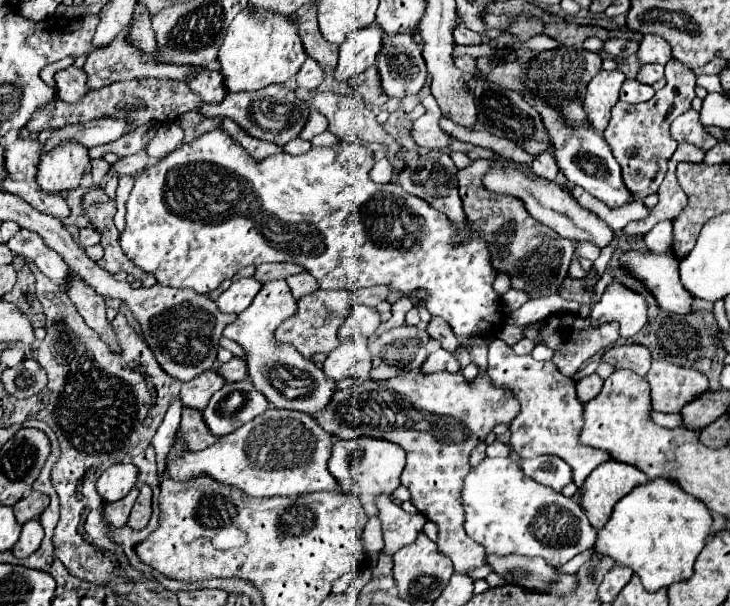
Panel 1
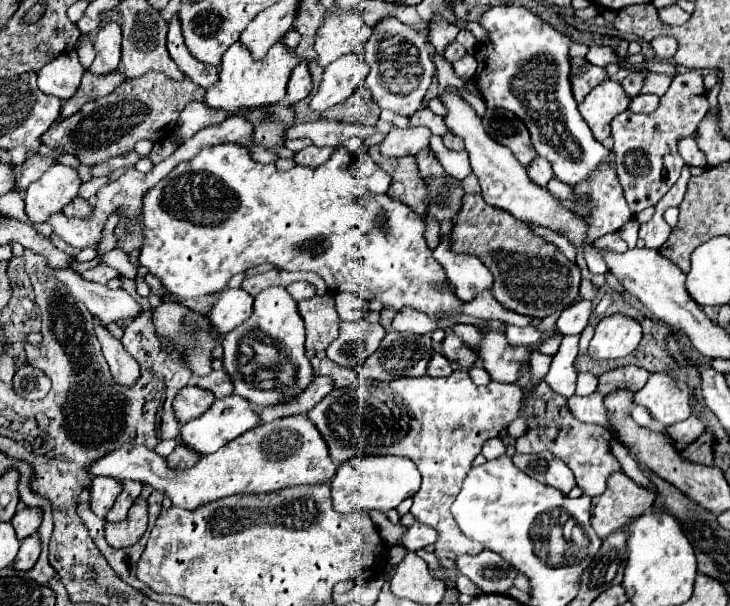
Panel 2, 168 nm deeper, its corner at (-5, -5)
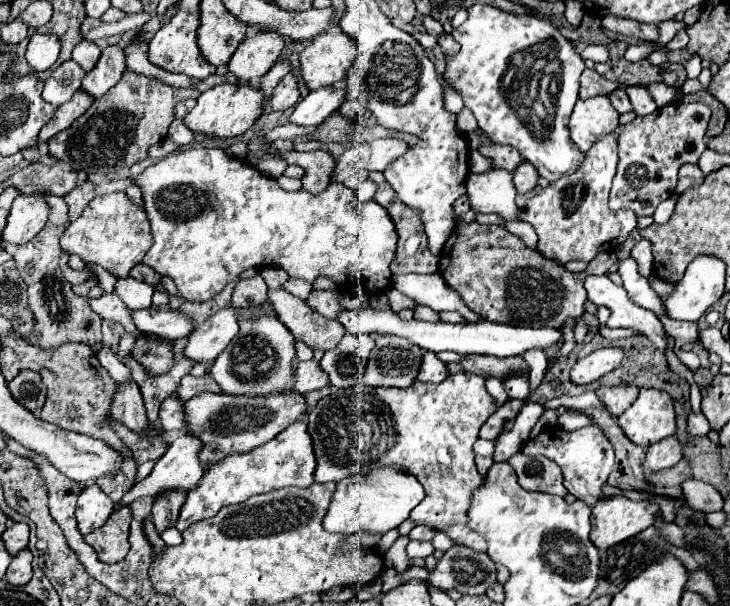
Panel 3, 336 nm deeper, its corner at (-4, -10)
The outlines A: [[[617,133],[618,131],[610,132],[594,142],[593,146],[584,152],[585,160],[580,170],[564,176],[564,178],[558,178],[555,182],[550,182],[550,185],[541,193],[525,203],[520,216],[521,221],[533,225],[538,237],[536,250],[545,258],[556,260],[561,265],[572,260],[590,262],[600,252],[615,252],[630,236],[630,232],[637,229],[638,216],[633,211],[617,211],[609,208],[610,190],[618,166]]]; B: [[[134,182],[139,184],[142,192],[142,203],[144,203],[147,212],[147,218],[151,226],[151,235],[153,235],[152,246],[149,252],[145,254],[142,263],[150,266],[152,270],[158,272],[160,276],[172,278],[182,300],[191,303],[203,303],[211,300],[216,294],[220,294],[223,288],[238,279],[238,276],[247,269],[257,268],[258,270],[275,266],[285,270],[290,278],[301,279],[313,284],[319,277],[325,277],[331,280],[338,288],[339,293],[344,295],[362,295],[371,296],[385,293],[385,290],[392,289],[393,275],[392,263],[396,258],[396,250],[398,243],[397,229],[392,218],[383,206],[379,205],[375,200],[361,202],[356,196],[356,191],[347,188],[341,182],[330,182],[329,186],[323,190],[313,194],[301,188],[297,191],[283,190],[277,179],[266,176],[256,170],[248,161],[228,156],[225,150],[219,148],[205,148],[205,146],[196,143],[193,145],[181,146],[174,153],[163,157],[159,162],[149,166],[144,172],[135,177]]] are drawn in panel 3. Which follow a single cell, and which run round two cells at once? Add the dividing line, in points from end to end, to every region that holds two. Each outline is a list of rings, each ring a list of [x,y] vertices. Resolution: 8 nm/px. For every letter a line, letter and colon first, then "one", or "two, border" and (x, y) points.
A: one
B: one

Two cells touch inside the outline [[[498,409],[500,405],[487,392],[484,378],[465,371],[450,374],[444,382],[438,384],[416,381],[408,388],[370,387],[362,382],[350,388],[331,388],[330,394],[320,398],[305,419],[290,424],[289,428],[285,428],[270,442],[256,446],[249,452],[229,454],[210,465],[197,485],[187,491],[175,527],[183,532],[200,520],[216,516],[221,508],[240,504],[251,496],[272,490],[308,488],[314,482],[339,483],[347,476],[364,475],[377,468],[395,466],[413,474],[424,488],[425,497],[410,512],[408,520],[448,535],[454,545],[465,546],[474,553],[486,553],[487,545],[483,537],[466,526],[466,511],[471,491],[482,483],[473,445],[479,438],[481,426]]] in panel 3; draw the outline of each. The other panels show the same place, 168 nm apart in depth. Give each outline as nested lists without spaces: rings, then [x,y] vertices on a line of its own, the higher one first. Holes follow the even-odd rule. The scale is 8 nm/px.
[[[460,371],[457,374],[450,374],[444,382],[438,384],[430,382],[413,382],[412,386],[408,388],[395,388],[395,387],[370,387],[365,383],[356,384],[350,386],[350,388],[336,389],[331,388],[330,394],[320,398],[317,405],[307,413],[305,420],[308,421],[308,432],[313,442],[314,452],[317,459],[317,469],[315,469],[315,482],[335,482],[339,483],[340,480],[352,475],[364,475],[369,471],[387,467],[395,466],[400,467],[403,471],[410,472],[414,478],[417,478],[418,482],[424,488],[425,497],[423,501],[419,502],[416,508],[413,508],[409,514],[409,519],[412,520],[415,525],[425,525],[434,531],[438,531],[448,535],[450,541],[453,541],[454,545],[465,546],[466,549],[473,550],[474,553],[486,553],[487,545],[483,537],[477,533],[473,533],[466,526],[466,511],[469,508],[471,491],[479,487],[482,483],[482,477],[479,475],[479,471],[475,462],[475,451],[473,451],[473,445],[479,438],[479,431],[484,422],[489,417],[496,413],[500,409],[500,405],[496,403],[496,399],[493,399],[489,392],[487,392],[484,386],[484,378],[478,374],[467,373]]]
[[[302,419],[290,424],[289,428],[285,428],[270,442],[256,446],[249,452],[229,454],[210,465],[197,485],[187,491],[175,527],[183,532],[200,520],[216,516],[221,508],[240,504],[251,496],[287,487],[308,488],[315,482],[315,469],[317,459],[308,432],[308,421]]]

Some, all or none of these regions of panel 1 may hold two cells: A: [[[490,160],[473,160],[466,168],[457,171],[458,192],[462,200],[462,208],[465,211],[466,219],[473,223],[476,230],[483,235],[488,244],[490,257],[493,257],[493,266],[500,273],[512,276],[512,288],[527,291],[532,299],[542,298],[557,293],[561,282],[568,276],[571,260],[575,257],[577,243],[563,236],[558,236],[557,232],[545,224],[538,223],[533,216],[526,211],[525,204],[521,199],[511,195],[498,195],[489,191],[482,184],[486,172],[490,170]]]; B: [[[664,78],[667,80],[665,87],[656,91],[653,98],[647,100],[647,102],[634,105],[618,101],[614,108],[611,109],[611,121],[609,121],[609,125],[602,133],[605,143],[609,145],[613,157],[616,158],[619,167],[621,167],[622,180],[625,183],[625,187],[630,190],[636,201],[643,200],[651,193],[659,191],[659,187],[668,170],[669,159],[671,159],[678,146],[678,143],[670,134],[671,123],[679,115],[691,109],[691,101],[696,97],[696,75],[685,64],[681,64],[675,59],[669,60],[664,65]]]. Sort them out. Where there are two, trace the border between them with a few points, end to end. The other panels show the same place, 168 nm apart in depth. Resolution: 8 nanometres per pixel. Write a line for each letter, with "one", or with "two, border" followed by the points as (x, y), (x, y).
A: one
B: one

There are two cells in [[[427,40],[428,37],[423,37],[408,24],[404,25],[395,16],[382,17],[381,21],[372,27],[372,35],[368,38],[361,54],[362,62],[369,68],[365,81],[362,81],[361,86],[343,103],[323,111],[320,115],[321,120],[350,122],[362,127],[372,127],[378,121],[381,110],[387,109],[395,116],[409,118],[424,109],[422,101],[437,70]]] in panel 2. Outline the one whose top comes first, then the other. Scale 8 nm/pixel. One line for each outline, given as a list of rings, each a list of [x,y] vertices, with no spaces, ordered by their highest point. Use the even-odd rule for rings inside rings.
[[[393,15],[382,17],[381,21],[372,27],[372,35],[361,54],[362,62],[369,68],[361,86],[370,91],[372,100],[381,110],[387,109],[395,116],[409,118],[425,108],[422,101],[437,70],[427,40],[428,37],[423,37],[414,27],[404,25]]]
[[[360,86],[343,103],[326,109],[320,117],[321,120],[350,122],[362,127],[372,127],[378,121],[380,111],[380,107],[372,100],[370,91]]]

